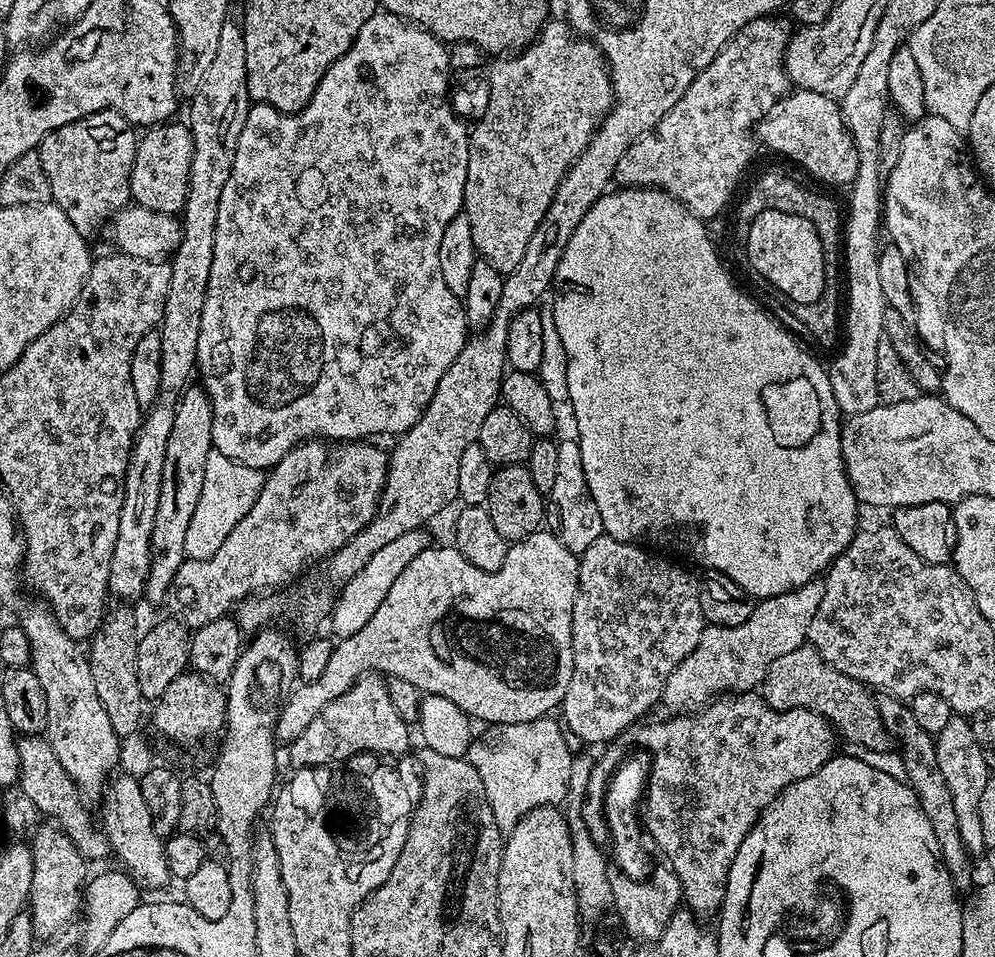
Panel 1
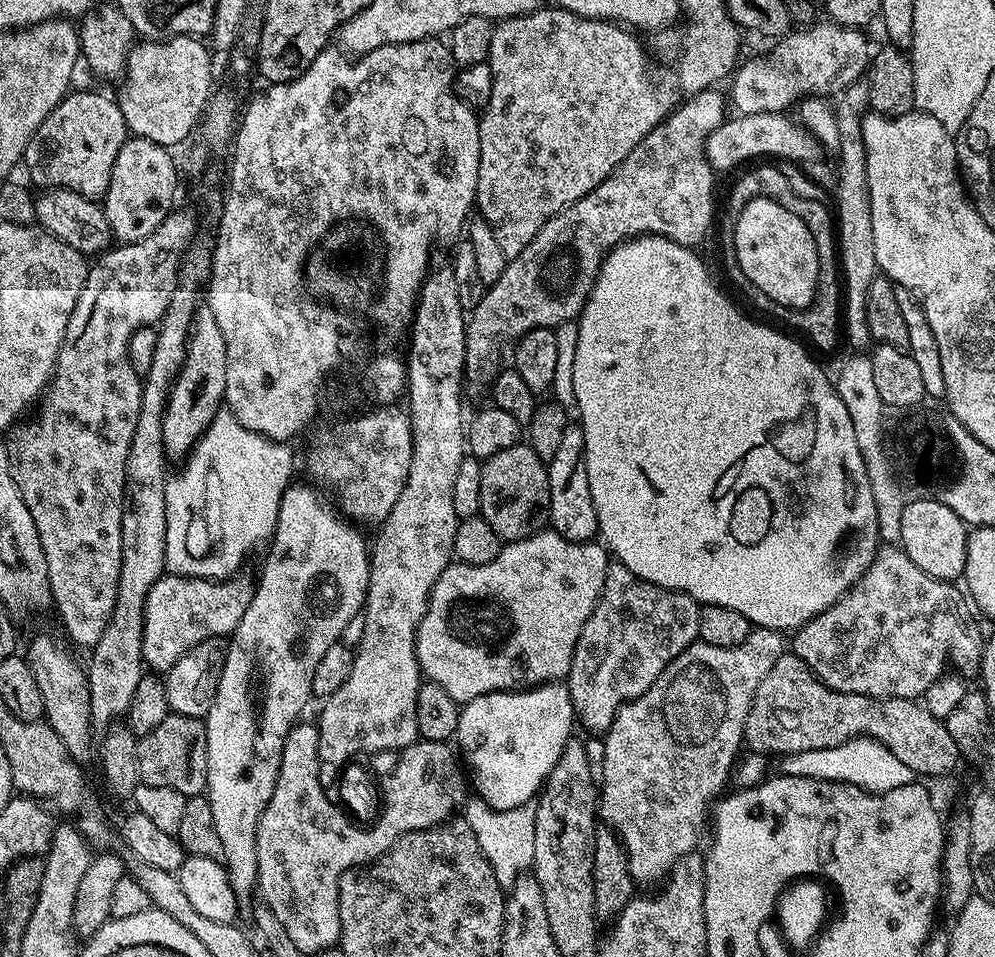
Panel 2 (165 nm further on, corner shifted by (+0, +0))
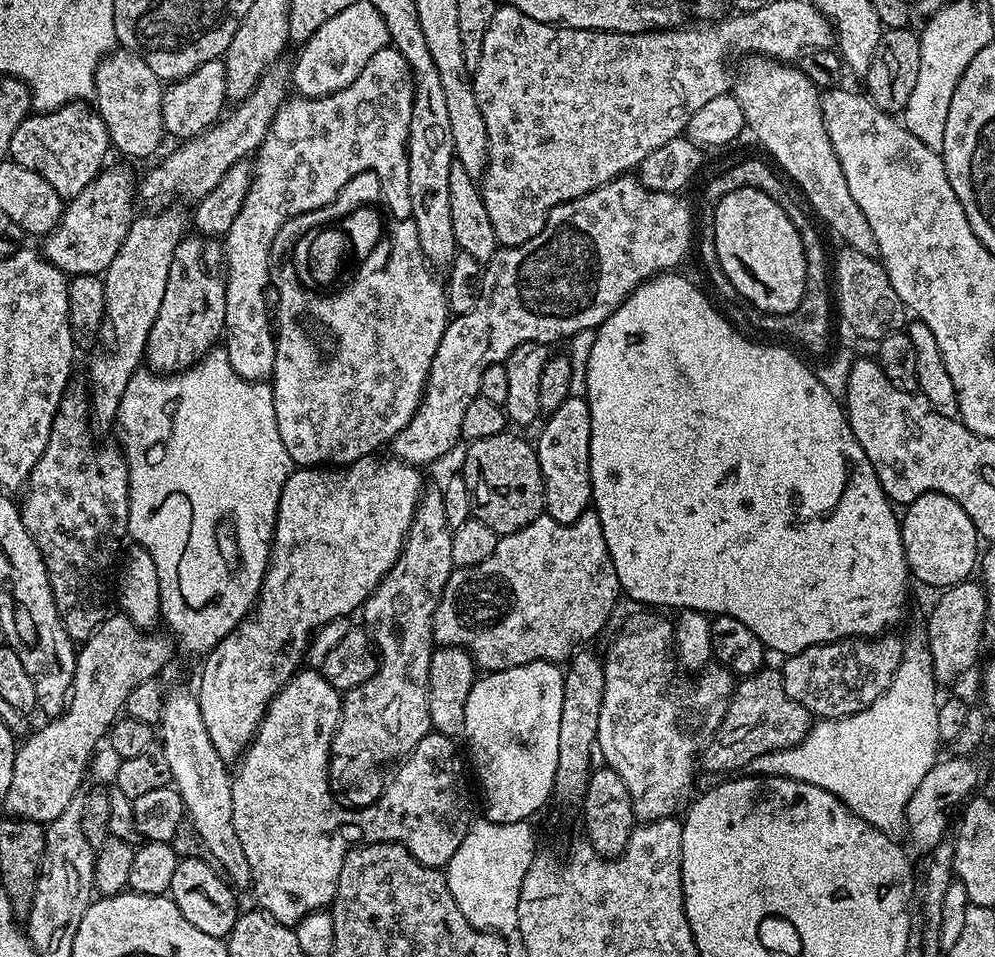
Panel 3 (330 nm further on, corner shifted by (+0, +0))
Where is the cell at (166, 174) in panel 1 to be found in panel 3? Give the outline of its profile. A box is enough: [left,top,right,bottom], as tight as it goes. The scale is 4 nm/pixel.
[43,164,138,277]

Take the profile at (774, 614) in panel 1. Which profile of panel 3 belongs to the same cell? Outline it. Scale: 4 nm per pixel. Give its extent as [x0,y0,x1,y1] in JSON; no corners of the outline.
[596,615,734,822]

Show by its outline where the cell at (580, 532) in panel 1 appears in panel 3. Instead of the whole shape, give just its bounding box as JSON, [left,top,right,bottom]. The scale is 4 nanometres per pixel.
[534,396,592,524]

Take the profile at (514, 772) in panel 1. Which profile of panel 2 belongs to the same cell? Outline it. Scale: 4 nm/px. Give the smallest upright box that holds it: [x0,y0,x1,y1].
[462,798,535,886]

